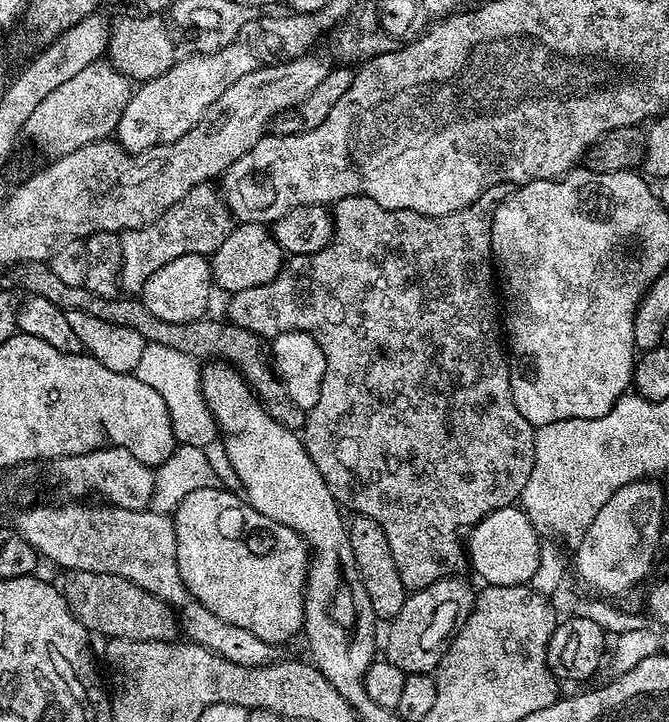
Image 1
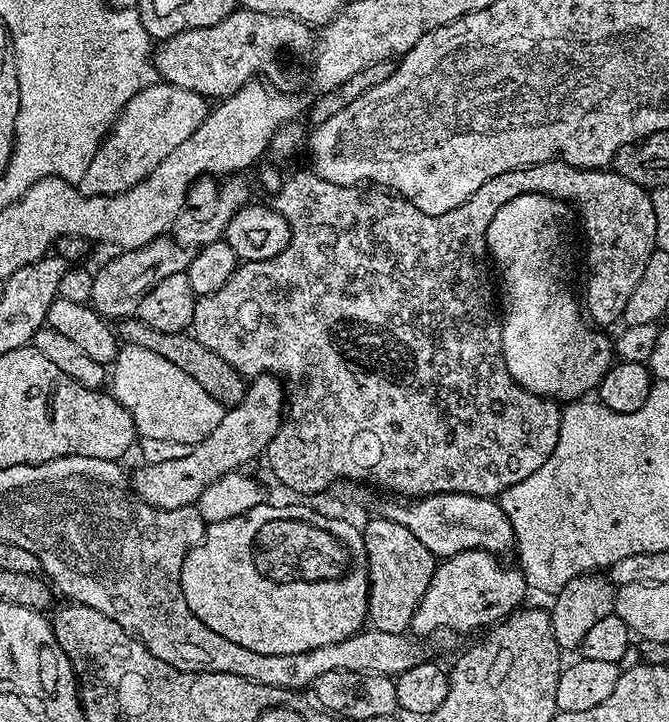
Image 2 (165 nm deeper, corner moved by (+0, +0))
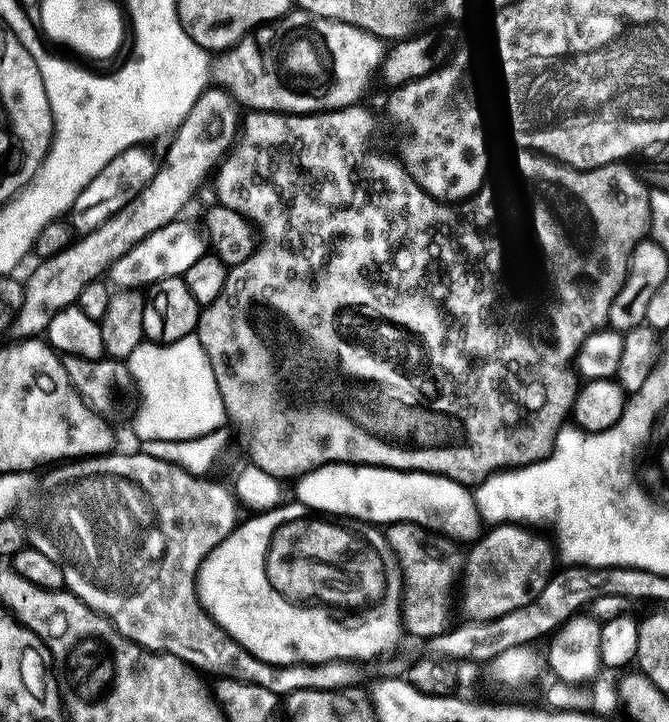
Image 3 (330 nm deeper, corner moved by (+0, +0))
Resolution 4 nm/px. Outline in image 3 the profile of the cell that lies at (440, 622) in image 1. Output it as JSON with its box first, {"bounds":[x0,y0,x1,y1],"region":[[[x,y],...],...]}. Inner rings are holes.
{"bounds":[462,524,558,620],"region":[[[518,524],[489,527],[467,549],[462,573],[464,616],[469,620],[493,620],[518,606],[526,606],[550,582],[558,568],[558,552],[551,539],[543,540],[539,531]]]}

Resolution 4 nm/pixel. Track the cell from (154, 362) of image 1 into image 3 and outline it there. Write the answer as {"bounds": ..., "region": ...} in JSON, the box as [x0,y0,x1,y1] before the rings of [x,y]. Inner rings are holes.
{"bounds":[126,334,226,442],"region":[[[195,334],[183,336],[169,344],[163,342],[142,342],[126,357],[128,372],[132,375],[134,392],[140,395],[140,405],[132,420],[132,432],[140,442],[145,440],[185,440],[198,438],[211,432],[219,432],[226,424],[226,413],[218,382],[202,344]]]}

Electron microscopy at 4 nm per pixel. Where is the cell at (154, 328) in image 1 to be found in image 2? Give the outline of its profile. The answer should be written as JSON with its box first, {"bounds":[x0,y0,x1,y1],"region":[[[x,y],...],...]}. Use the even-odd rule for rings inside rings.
{"bounds":[123,318,246,406],"region":[[[139,318],[125,319],[123,324],[125,336],[123,339],[127,343],[137,344],[146,350],[154,350],[154,354],[162,354],[162,358],[174,362],[174,366],[186,370],[194,378],[194,382],[198,382],[198,386],[202,386],[202,390],[206,390],[206,394],[210,394],[215,400],[232,406],[244,396],[246,392],[245,377],[241,376],[234,366],[226,363],[222,358],[218,358],[218,354],[214,354],[214,350],[202,346],[202,342],[198,342],[195,335],[154,330],[154,326],[142,322]]]}

